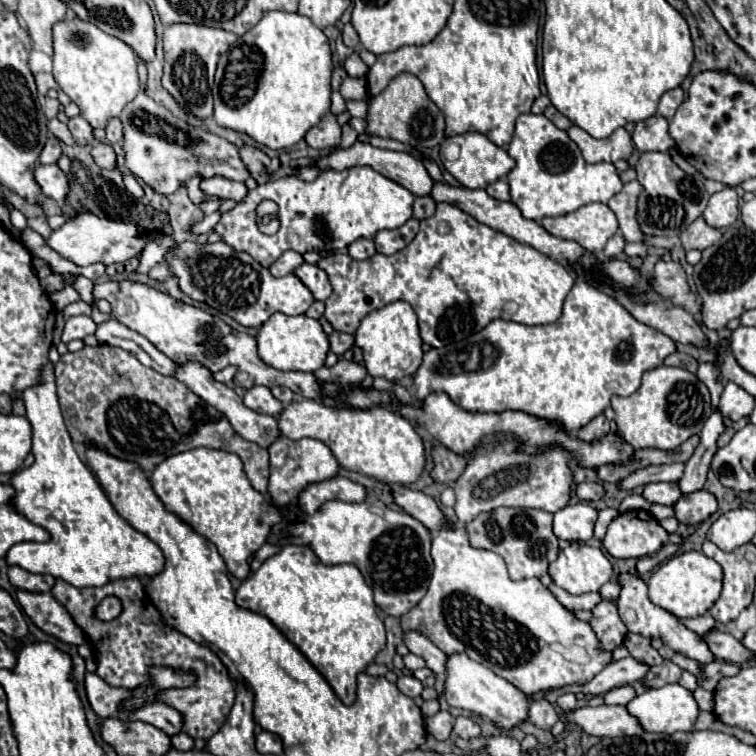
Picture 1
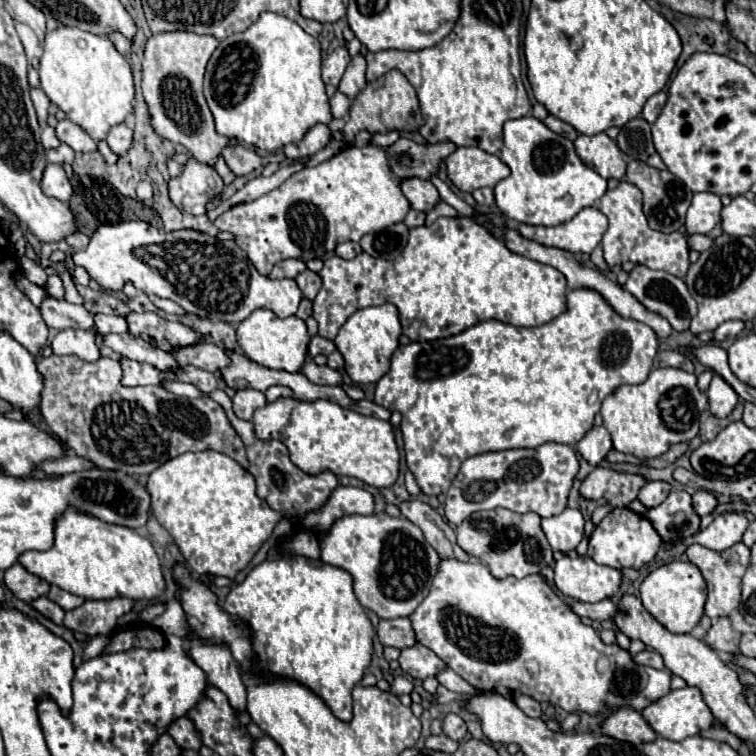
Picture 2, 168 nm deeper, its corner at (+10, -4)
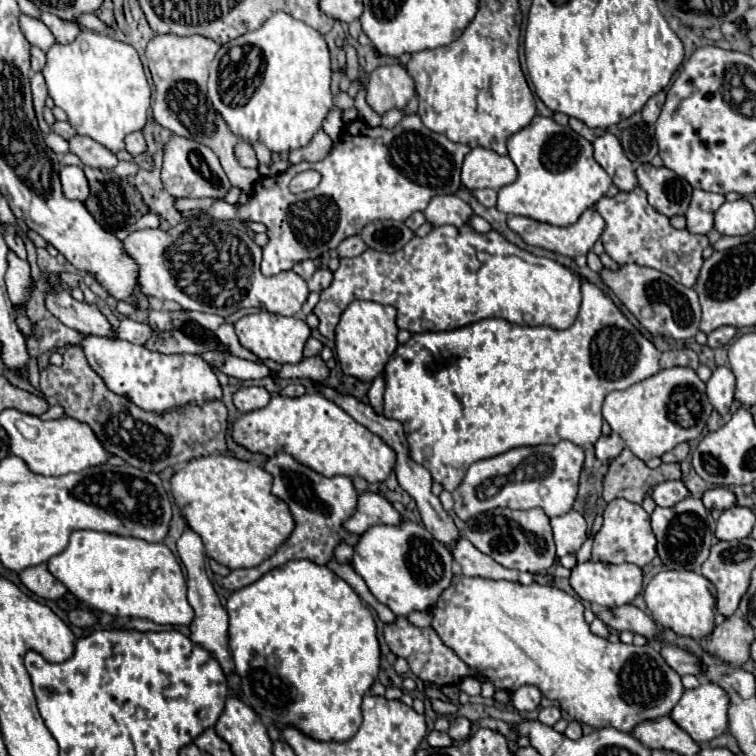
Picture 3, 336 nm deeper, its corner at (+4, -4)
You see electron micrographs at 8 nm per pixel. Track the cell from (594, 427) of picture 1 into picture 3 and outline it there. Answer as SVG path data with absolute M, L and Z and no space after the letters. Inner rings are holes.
M611 432L609 436L601 436L597 442L595 442L595 456L601 460L601 462L607 462L607 460L613 460L615 456L621 454L623 450L623 440L619 434Z

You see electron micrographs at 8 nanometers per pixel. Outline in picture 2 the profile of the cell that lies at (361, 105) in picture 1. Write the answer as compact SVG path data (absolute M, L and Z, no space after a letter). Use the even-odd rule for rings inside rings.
M337 90L335 96L331 98L331 112L333 112L333 116L335 118L341 118L349 110L349 106L351 106L351 100L343 92Z

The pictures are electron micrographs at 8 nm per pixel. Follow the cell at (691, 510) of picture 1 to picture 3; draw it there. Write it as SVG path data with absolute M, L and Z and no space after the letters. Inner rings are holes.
M711 488L703 494L703 504L707 510L727 510L735 504L735 494L727 488Z

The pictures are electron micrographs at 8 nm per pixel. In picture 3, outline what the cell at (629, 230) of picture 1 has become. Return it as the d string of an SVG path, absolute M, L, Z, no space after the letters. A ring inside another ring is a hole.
M637 186L631 192L619 192L613 198L601 198L597 202L597 212L607 222L607 228L601 236L605 252L619 264L639 264L649 266L659 272L669 274L683 286L693 286L697 282L699 270L703 266L701 252L709 246L707 236L691 234L687 230L675 230L663 214L655 212L647 202L647 194Z

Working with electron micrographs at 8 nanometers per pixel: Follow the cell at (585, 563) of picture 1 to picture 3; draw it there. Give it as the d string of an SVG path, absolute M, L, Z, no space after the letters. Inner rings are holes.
M581 562L571 570L569 576L569 584L571 588L587 602L591 604L599 604L599 606L623 606L629 604L639 592L641 592L641 584L643 584L643 574L641 568L637 568L635 564L605 564L605 562Z

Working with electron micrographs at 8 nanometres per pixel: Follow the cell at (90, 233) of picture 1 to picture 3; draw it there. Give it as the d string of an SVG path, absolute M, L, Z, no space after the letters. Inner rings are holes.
M191 220L169 230L141 228L123 240L123 252L131 256L139 268L139 294L177 302L185 310L219 314L225 318L241 308L265 308L273 314L295 316L309 296L307 282L293 270L271 278L263 276L259 270L261 248L243 228L233 228L223 222Z

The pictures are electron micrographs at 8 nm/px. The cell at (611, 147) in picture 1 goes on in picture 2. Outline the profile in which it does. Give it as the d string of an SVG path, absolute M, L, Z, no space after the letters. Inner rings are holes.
M605 132L595 136L581 134L575 140L575 148L579 158L603 178L615 178L615 180L625 178L627 164L623 160L623 152L619 150L617 142L609 138Z

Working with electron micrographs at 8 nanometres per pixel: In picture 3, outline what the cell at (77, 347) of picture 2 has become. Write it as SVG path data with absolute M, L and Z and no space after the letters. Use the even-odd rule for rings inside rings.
M85 336L79 344L89 366L105 380L107 388L115 394L125 396L143 410L167 412L179 404L201 404L205 400L221 398L221 384L213 368L199 356L193 354L159 354L145 346L137 346L125 340L109 340L97 336Z

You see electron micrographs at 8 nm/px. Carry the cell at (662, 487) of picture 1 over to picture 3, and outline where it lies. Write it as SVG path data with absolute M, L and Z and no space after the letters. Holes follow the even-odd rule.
M667 480L663 484L657 484L651 492L651 498L657 506L675 506L679 500L689 496L689 490L681 480Z

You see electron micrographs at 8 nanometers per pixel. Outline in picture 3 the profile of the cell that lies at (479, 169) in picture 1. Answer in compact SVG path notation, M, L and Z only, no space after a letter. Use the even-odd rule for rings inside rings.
M473 148L463 162L461 182L469 190L493 188L511 184L517 178L517 168L509 156L499 156L487 148Z

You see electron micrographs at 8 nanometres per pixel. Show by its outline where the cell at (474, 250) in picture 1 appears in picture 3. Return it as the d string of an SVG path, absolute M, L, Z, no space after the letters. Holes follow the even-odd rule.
M463 224L459 228L433 228L423 238L413 236L411 242L395 254L365 250L357 258L343 258L339 268L333 272L333 284L321 292L321 300L313 310L319 318L319 332L327 340L335 338L335 324L339 324L339 316L343 314L343 308L351 304L351 300L371 300L395 306L397 326L409 330L411 334L431 330L455 330L485 318L503 318L513 324L553 326L563 330L569 328L579 314L581 292L579 280L563 264L521 250L495 230L477 234L469 224Z

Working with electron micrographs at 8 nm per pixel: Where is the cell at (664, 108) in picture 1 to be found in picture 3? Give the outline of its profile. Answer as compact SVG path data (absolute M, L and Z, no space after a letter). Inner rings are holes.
M659 92L655 96L651 96L643 108L643 120L647 124L655 124L655 120L659 118L659 112L661 112L661 106L665 102L665 92Z

